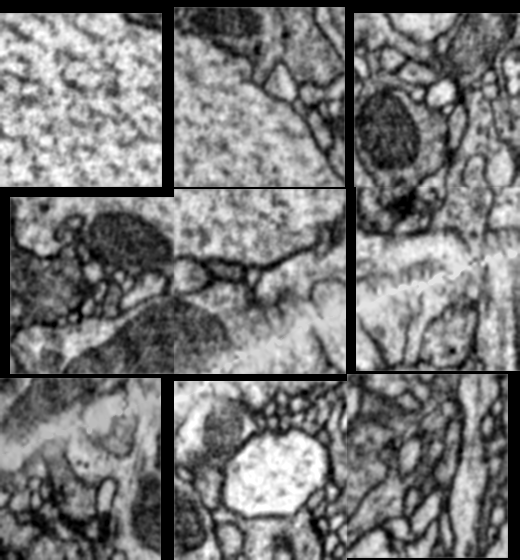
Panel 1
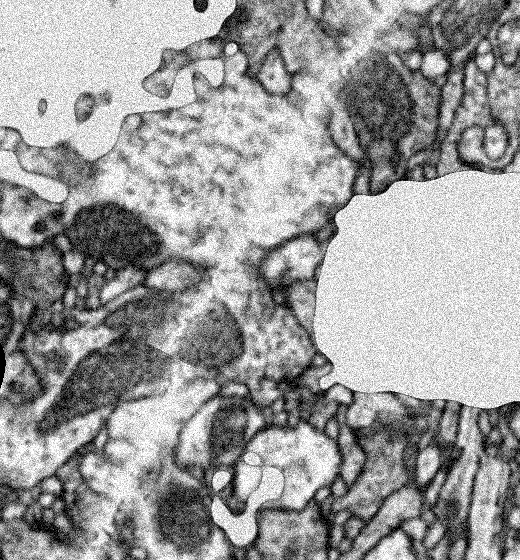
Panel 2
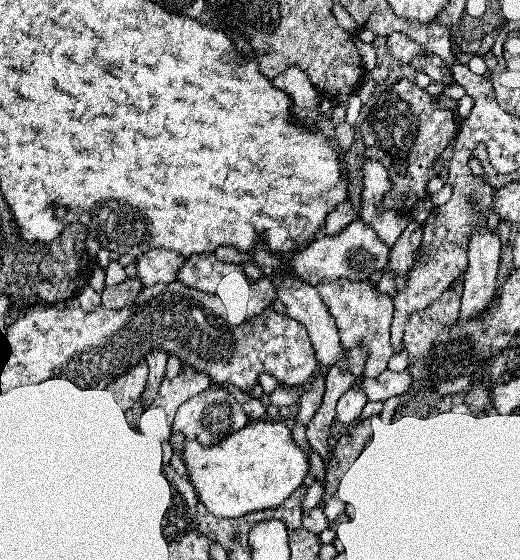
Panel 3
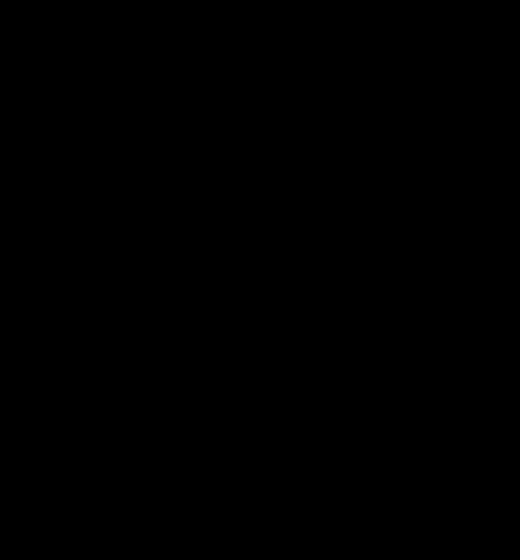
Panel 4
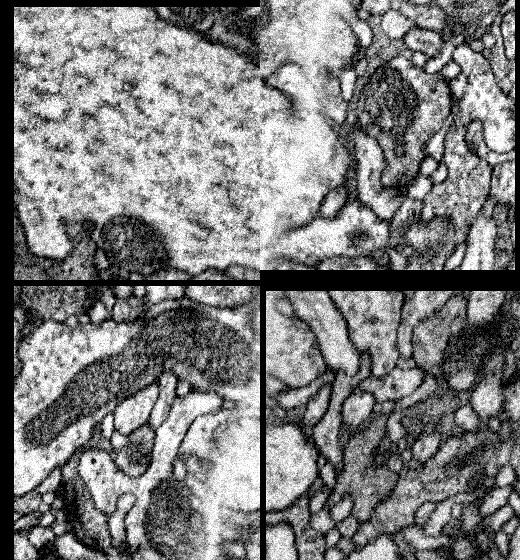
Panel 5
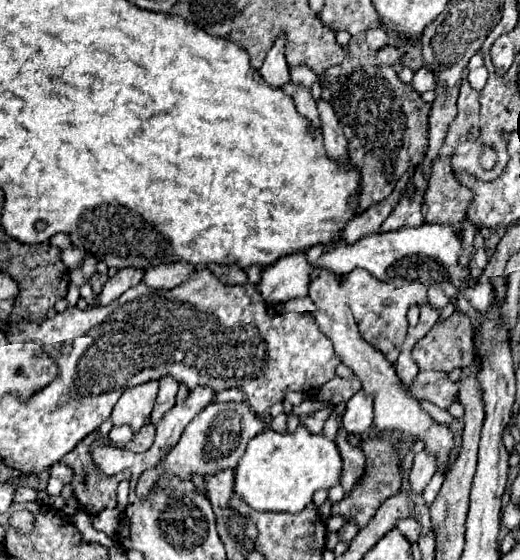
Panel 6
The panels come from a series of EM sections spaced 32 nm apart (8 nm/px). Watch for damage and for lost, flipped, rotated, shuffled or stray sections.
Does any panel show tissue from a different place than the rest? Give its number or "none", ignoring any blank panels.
none

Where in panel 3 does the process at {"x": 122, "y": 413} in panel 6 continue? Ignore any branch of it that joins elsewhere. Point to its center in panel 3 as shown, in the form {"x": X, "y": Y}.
{"x": 120, "y": 396}

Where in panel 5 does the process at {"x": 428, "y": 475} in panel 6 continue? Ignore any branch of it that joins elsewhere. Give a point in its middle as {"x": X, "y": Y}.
{"x": 425, "y": 445}

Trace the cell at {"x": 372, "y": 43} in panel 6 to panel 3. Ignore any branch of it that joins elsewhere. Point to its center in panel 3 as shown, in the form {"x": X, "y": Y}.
{"x": 403, "y": 49}

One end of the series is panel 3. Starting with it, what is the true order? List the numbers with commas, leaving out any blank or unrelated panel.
3, 5, 1, 2, 6

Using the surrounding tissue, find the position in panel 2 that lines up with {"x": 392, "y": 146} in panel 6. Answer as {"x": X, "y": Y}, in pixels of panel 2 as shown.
{"x": 400, "y": 131}

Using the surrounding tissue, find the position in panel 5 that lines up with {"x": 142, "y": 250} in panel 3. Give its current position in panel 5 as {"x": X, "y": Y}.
{"x": 153, "y": 267}

